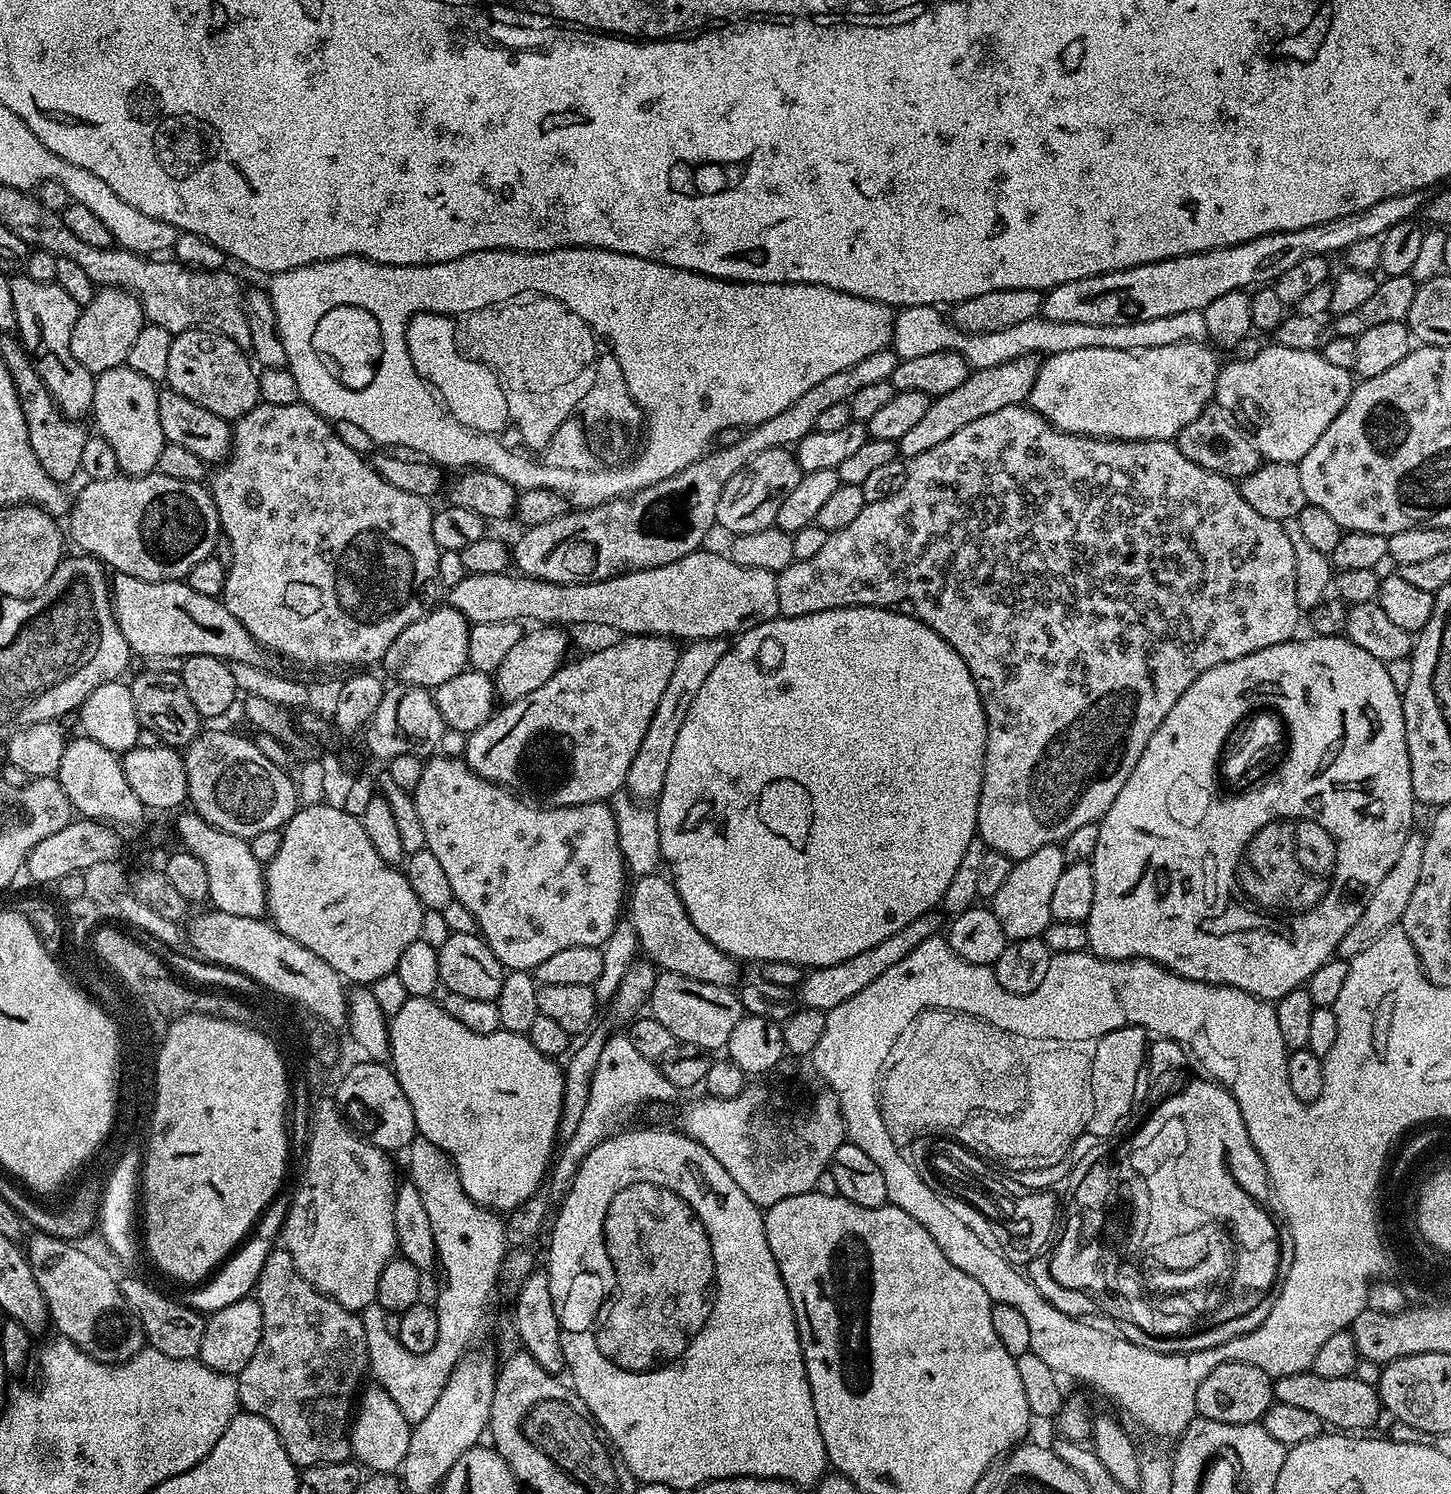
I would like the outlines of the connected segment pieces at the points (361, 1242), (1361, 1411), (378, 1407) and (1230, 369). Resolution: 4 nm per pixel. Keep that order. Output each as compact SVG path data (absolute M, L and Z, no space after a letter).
M331 1099L315 1105L310 1116L308 1165L296 1192L291 1197L288 1215L282 1229L282 1247L294 1258L298 1274L310 1282L317 1292L329 1296L338 1306L360 1314L363 1308L376 1304L378 1278L397 1255L394 1230L394 1198L398 1177L392 1173L393 1157L383 1148L376 1148L346 1123L339 1107Z
M1311 1370L1299 1372L1293 1376L1277 1376L1274 1380L1275 1403L1286 1406L1298 1406L1320 1419L1321 1425L1339 1430L1344 1434L1352 1434L1355 1428L1372 1428L1376 1419L1382 1416L1382 1407L1377 1386L1367 1385L1354 1375L1342 1378L1322 1378Z
M371 1387L363 1389L358 1400L358 1407L354 1412L354 1419L350 1424L352 1456L369 1473L392 1474L399 1469L400 1463L406 1458L406 1450L410 1447L410 1434L413 1425L402 1414L402 1410L398 1410L394 1398L390 1398L390 1394L386 1394L384 1388Z
M1273 343L1269 348L1261 347L1254 358L1233 359L1231 363L1225 363L1216 376L1215 407L1232 417L1250 437L1261 457L1274 464L1299 465L1310 446L1314 446L1314 442L1326 434L1326 426L1338 418L1354 387L1353 373L1347 368L1326 362L1323 351L1286 350L1286 346Z

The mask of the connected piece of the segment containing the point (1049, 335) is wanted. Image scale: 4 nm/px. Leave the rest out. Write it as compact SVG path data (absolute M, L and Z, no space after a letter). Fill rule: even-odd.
M914 306L902 308L895 315L892 322L892 339L890 347L901 360L917 358L923 355L935 354L939 351L959 352L964 356L966 363L973 369L993 368L1002 366L1011 360L1023 356L1047 354L1053 356L1066 350L1090 350L1091 348L1105 348L1106 350L1138 350L1149 349L1150 346L1168 346L1185 343L1203 343L1208 337L1206 322L1201 311L1182 311L1181 314L1168 315L1166 318L1148 319L1135 318L1129 324L1117 322L1106 326L1086 326L1086 322L1050 322L1043 316L1036 316L1030 322L1021 322L1019 326L1010 326L1010 330L994 330L993 332L973 332L971 334L960 331L959 328L946 322L940 317L941 309L936 306Z

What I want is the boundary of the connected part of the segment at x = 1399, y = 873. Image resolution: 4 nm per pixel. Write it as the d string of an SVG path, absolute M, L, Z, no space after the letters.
M1412 832L1406 840L1406 845L1402 848L1402 853L1398 854L1398 859L1394 866L1390 868L1382 882L1378 884L1374 894L1365 899L1362 915L1358 922L1346 932L1344 938L1336 947L1336 956L1339 959L1350 961L1362 950L1369 948L1378 935L1385 932L1386 929L1395 927L1401 917L1404 916L1406 906L1409 905L1410 897L1414 894L1414 888L1418 884L1418 878L1421 877L1422 850L1424 849L1424 839L1421 833Z

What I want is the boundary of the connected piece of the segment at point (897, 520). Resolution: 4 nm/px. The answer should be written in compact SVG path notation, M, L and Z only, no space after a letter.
M1015 404L1015 405L1014 405L1014 406L1006 406L1006 407L1005 407L1005 408L1003 408L1003 410L998 410L998 411L996 411L996 413L994 413L994 414L986 414L986 415L984 415L984 416L983 416L983 417L982 417L982 418L977 418L977 419L976 419L976 421L975 421L975 422L970 422L970 426L962 426L962 430L958 430L958 434L953 434L953 435L952 435L952 437L951 437L951 438L946 438L946 442L941 442L941 444L940 444L940 445L938 445L938 446L934 446L934 450L926 450L926 451L925 451L925 452L923 452L923 453L922 453L922 454L918 454L918 455L917 455L917 456L914 456L914 457L911 457L911 459L909 459L909 460L908 460L908 461L907 461L907 466L908 466L908 473L907 473L907 474L906 474L906 482L905 482L905 483L904 483L904 484L903 484L903 486L902 486L902 490L898 490L898 494L894 494L894 498L886 498L886 502L874 502L874 503L873 503L873 504L865 504L865 505L864 505L864 509L863 509L863 510L862 510L862 514L858 514L858 518L854 518L854 522L850 522L850 526L846 526L846 527L845 527L845 528L843 528L843 529L842 529L842 530L838 530L838 531L837 531L837 532L829 532L829 534L828 534L828 537L827 537L827 538L826 538L826 543L824 543L824 544L823 544L823 546L822 546L822 550L818 550L818 554L814 554L814 558L806 558L806 559L805 559L805 560L793 560L793 561L792 561L792 564L791 564L791 565L790 565L790 566L786 566L786 570L782 570L782 571L781 571L781 572L779 572L779 573L778 573L778 575L777 575L777 578L776 578L776 581L777 581L777 582L778 582L778 606L779 606L779 607L780 607L780 615L782 615L782 616L801 616L801 615L802 615L802 614L818 614L818 610L830 610L830 609L831 609L831 608L849 608L849 607L850 607L850 606L874 606L874 607L875 607L875 608L890 608L890 607L893 607L893 606L904 606L904 603L908 603L908 604L909 604L909 606L908 606L908 605L907 605L907 607L908 607L908 608L909 608L909 609L911 609L911 611L912 611L912 612L913 612L913 613L915 613L915 615L916 615L916 616L917 616L917 617L918 617L918 618L919 618L919 620L920 620L920 621L922 621L922 623L923 623L923 624L925 624L925 625L926 625L926 626L930 626L930 627L931 627L931 628L933 628L933 630L934 630L934 631L935 631L935 632L937 632L937 634L938 634L938 635L939 635L939 636L941 636L941 637L942 637L942 638L943 638L943 639L944 639L944 640L945 640L945 641L946 641L946 643L947 643L947 644L949 644L949 646L950 646L950 647L952 647L952 648L953 648L953 649L954 649L954 651L955 651L955 652L956 652L956 653L958 653L958 654L959 654L959 655L960 655L960 656L961 656L961 658L962 658L962 659L964 659L964 661L965 661L965 662L966 662L966 666L967 666L967 667L968 667L968 669L969 669L969 670L970 670L970 674L971 674L971 675L972 675L972 677L973 677L973 678L974 678L974 686L975 686L975 687L976 687L976 689L977 689L977 690L978 690L978 694L979 694L979 695L980 695L980 701L981 701L981 702L982 702L982 706L983 706L983 707L984 707L984 713L985 713L985 714L986 714L986 722L987 722L987 723L988 723L988 737L987 737L987 738L986 738L986 750L985 750L985 751L984 751L984 777L983 777L983 778L982 778L982 786L981 786L981 787L980 787L980 797L979 797L979 798L978 798L978 814L977 814L977 815L976 815L976 830L977 830L977 833L978 833L978 836L979 836L979 838L981 838L981 840L983 840L983 841L984 841L984 843L985 843L985 844L986 844L986 845L987 845L987 847L988 847L988 848L989 848L989 849L991 849L991 851L994 851L994 852L1001 852L1001 853L1002 853L1002 854L1003 854L1003 855L1006 855L1006 856L1008 856L1008 857L1009 857L1009 859L1010 859L1010 860L1011 860L1011 861L1013 861L1013 862L1015 862L1015 861L1017 861L1017 860L1021 860L1021 859L1022 859L1022 858L1030 858L1030 854L1034 854L1034 850L1038 850L1038 849L1039 849L1039 848L1041 848L1041 847L1042 847L1042 846L1046 846L1046 845L1047 845L1047 844L1060 844L1060 843L1061 843L1061 842L1063 842L1063 840L1064 840L1064 839L1066 839L1066 838L1067 838L1067 837L1068 837L1068 836L1069 836L1069 835L1070 835L1070 834L1074 834L1074 830L1078 830L1078 826L1086 826L1086 825L1087 825L1087 824L1094 824L1094 823L1097 823L1097 822L1099 822L1099 821L1101 821L1101 820L1103 820L1103 819L1104 819L1104 815L1105 815L1105 814L1106 814L1106 813L1107 813L1107 812L1108 812L1108 811L1109 811L1109 810L1110 810L1110 806L1111 806L1111 805L1112 805L1112 803L1113 803L1113 802L1114 802L1114 798L1118 798L1118 790L1122 790L1122 786L1123 786L1123 785L1124 785L1124 783L1125 783L1125 782L1126 782L1126 778L1127 778L1127 777L1128 777L1128 775L1130 775L1130 773L1131 773L1131 772L1132 772L1132 771L1133 771L1133 770L1134 770L1134 766L1135 766L1135 765L1136 765L1136 763L1137 763L1137 762L1138 762L1138 758L1139 758L1139 757L1140 757L1140 755L1141 755L1141 754L1142 754L1142 750L1143 750L1143 749L1144 749L1144 747L1145 747L1145 746L1146 746L1146 742L1150 742L1150 738L1151 738L1151 737L1152 737L1152 735L1153 735L1153 734L1154 734L1154 730L1158 730L1158 726L1159 726L1159 725L1160 725L1160 724L1161 724L1161 723L1162 723L1162 722L1163 722L1163 720L1164 720L1164 719L1165 719L1165 718L1166 718L1166 714L1167 714L1167 713L1168 713L1168 711L1169 711L1169 710L1170 710L1170 709L1171 709L1171 708L1172 708L1172 707L1173 707L1173 706L1174 706L1174 702L1178 702L1178 698L1182 698L1182 694L1183 694L1183 693L1184 693L1184 692L1185 692L1185 690L1187 690L1187 689L1188 689L1188 688L1189 688L1189 687L1190 687L1190 685L1191 685L1191 684L1193 684L1193 683L1194 683L1194 681L1196 681L1196 680L1197 680L1197 678L1199 678L1199 676L1200 676L1200 675L1202 675L1202 674L1203 674L1203 673L1204 673L1204 672L1205 672L1205 671L1206 671L1206 670L1210 670L1210 669L1211 669L1211 668L1213 668L1213 667L1214 667L1214 666L1218 666L1218 665L1219 665L1219 664L1221 664L1221 663L1222 663L1222 662L1234 662L1234 658L1242 658L1242 657L1243 657L1243 656L1245 656L1245 655L1246 655L1246 654L1254 654L1254 653L1255 653L1255 652L1257 652L1257 651L1258 651L1258 650L1266 650L1266 646L1278 646L1278 645L1279 645L1279 644L1281 644L1281 643L1282 643L1282 642L1286 642L1286 641L1287 641L1287 640L1291 640L1291 639L1293 639L1293 637L1295 637L1295 636L1296 636L1296 635L1297 635L1297 632L1296 632L1296 623L1298 623L1298 622L1299 622L1299 620L1300 620L1300 616L1302 616L1302 609L1301 609L1301 608L1300 608L1300 607L1298 607L1298 606L1297 606L1297 605L1296 605L1296 599L1295 599L1295 598L1294 598L1294 546L1290 546L1290 538L1286 538L1286 530L1285 530L1285 529L1284 529L1284 526L1283 526L1283 523L1281 523L1281 521L1279 521L1279 520L1271 520L1271 519L1270 519L1270 518L1262 518L1262 514L1258 514L1258 510L1254 510L1254 509L1253 509L1253 508L1252 508L1252 507L1251 507L1251 506L1250 506L1250 502L1246 502L1246 498L1242 498L1242 494L1241 494L1241 493L1240 493L1240 490L1239 490L1239 487L1237 487L1237 485L1236 485L1236 484L1235 484L1235 483L1233 483L1233 481L1232 481L1232 480L1231 480L1231 479L1229 479L1229 477L1226 477L1226 476L1223 476L1223 475L1222 475L1222 474L1218 474L1218 473L1217 473L1217 472L1207 472L1207 471L1206 471L1206 469L1205 469L1205 468L1203 468L1203 467L1202 467L1202 466L1198 466L1198 465L1197 465L1197 464L1195 464L1195 463L1194 463L1194 462L1190 462L1190 458L1186 458L1186 454L1182 454L1182 450L1181 450L1181 449L1180 449L1180 448L1177 448L1177 447L1176 447L1176 445L1175 445L1175 443L1173 443L1173 441L1172 441L1172 440L1101 440L1101 439L1099 439L1099 438L1097 438L1097 437L1095 437L1095 436L1075 436L1075 435L1074 435L1074 434L1070 434L1070 433L1069 433L1069 432L1063 432L1063 431L1062 431L1062 430L1058 430L1058 429L1057 429L1057 428L1056 428L1056 427L1055 427L1055 426L1053 426L1053 424L1052 424L1052 423L1050 423L1050 421L1049 421L1049 420L1043 420L1043 419L1042 419L1042 417L1040 417L1040 416L1039 416L1039 414L1037 414L1037 412L1036 412L1036 411L1034 411L1034 409L1032 409L1032 408L1030 408L1030 407L1027 407L1027 406L1025 406L1025 405L1024 405L1024 404Z

